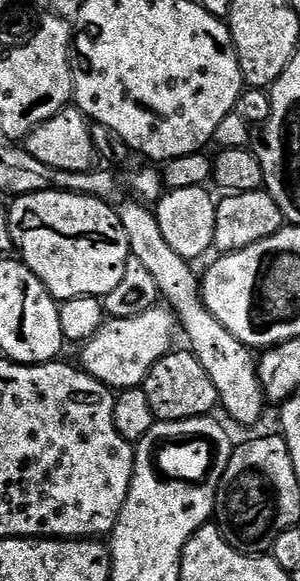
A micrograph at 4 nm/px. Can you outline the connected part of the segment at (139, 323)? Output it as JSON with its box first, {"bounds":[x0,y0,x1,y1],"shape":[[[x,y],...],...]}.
{"bounds":[79,307,178,389],"shape":[[[157,307],[137,317],[105,320],[89,341],[83,342],[79,364],[85,373],[98,379],[109,389],[135,389],[143,386],[146,375],[158,359],[173,352],[172,332],[178,329],[177,315],[168,307]]]}

